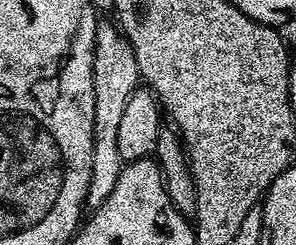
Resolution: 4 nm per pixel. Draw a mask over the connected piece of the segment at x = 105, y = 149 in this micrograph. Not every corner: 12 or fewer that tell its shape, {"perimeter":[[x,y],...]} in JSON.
{"perimeter":[[118,26],[93,49],[93,161],[88,208],[113,191],[125,161],[117,128],[140,84]]}

